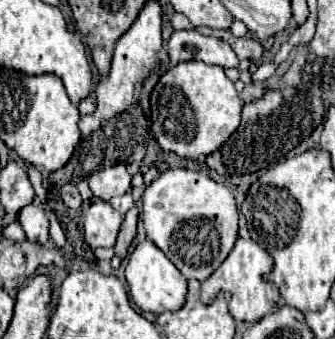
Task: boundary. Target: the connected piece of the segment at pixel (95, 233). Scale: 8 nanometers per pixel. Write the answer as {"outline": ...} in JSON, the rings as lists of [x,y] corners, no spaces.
{"outline":[[[93,200],[85,214],[85,240],[91,248],[113,248],[123,216],[105,200]]]}

